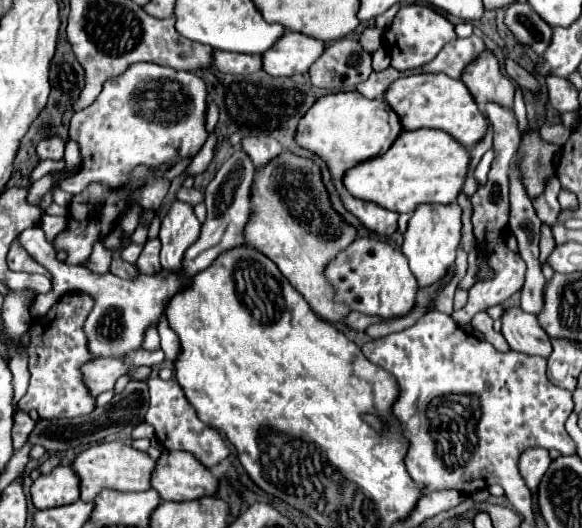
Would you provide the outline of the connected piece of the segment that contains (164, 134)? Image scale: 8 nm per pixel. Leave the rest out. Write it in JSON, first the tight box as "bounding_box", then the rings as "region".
{"bounding_box":[61,63,207,193],"region":[[[135,63],[121,75],[107,79],[99,97],[75,113],[69,123],[69,137],[79,145],[81,169],[75,177],[65,179],[61,187],[69,193],[83,191],[91,181],[101,181],[108,188],[118,188],[127,183],[129,173],[140,164],[161,165],[165,161],[177,163],[189,155],[195,155],[205,139],[205,109],[207,109],[207,89],[203,79],[187,71],[175,71],[171,67],[161,67],[155,63]]]}

